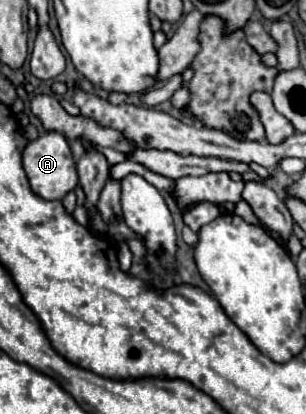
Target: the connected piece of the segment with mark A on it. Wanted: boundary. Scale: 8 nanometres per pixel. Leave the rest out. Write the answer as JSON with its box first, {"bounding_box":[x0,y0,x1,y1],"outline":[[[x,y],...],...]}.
{"bounding_box":[23,131,77,199],"outline":[[[49,131],[49,133],[37,137],[35,141],[31,141],[25,147],[25,151],[23,151],[23,169],[29,177],[31,189],[37,195],[41,195],[43,199],[63,199],[77,185],[77,171],[75,171],[73,153],[69,149],[67,139],[57,131]]]}

